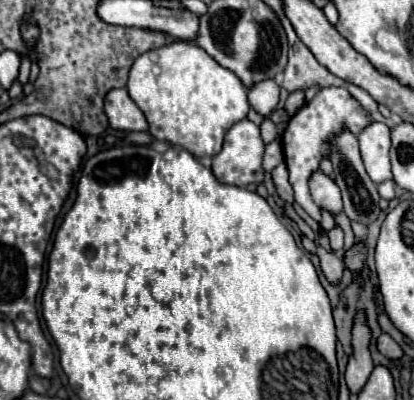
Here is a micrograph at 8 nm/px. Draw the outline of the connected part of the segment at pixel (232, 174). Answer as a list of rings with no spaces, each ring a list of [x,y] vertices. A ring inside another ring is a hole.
[[[249,119],[235,123],[225,135],[223,151],[213,157],[213,173],[215,173],[217,181],[237,185],[237,187],[245,187],[249,183],[259,185],[263,181],[263,167],[261,167],[263,151],[265,151],[265,143],[261,141],[259,127],[255,123],[251,123]]]

